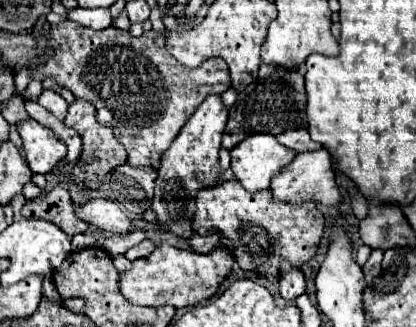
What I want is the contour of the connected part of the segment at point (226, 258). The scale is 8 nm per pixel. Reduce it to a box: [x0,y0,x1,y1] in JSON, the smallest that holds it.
[119,244,233,308]

